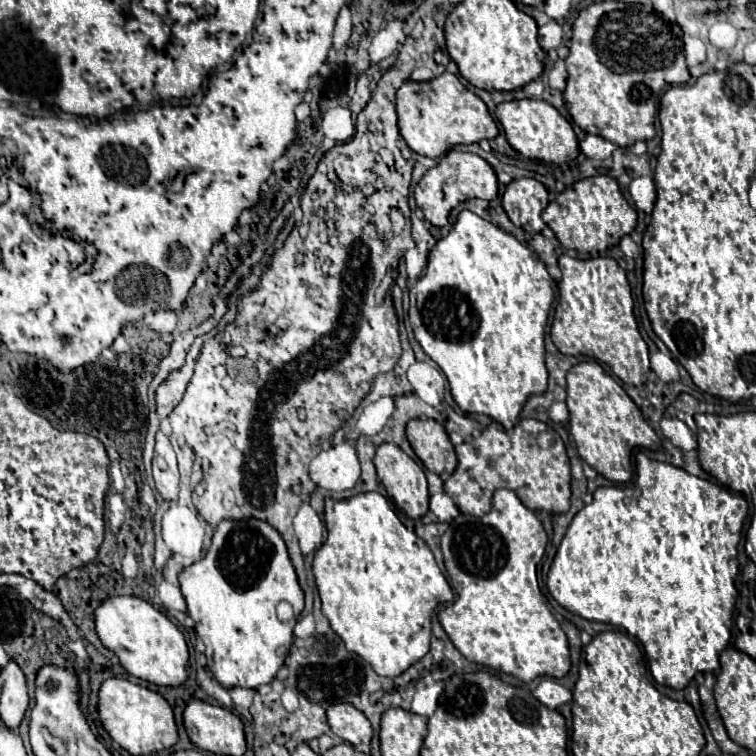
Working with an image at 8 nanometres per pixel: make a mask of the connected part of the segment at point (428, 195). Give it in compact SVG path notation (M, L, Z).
M450 150L440 164L430 168L420 184L414 190L416 204L424 212L424 218L432 222L434 226L446 226L448 224L448 214L454 206L460 202L472 200L472 198L482 198L482 200L494 200L498 198L498 178L494 168L480 156L476 154L466 154L458 150Z

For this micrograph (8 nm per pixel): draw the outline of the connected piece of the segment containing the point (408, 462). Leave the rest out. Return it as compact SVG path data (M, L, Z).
M384 444L384 446L378 446L376 456L374 456L374 464L376 464L378 478L380 478L380 482L386 488L388 498L392 498L394 504L408 518L416 520L416 518L420 518L420 516L424 516L428 512L428 498L430 498L430 494L428 494L428 482L426 482L424 470L408 454L404 454L398 446Z

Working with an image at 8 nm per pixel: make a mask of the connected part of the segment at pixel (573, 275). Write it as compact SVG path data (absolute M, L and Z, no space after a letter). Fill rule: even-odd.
M560 256L558 266L562 270L562 280L558 282L560 298L550 330L556 348L564 356L590 356L608 364L624 384L644 384L650 374L648 346L638 332L624 270L611 257L578 260Z

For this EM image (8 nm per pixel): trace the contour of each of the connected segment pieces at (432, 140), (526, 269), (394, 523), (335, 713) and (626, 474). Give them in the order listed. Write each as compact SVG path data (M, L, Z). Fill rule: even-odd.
M448 72L428 82L404 82L396 92L396 112L398 128L406 144L428 158L444 156L456 144L474 144L498 136L498 126L484 102Z
M462 210L456 224L450 230L450 234L436 242L436 246L432 248L432 252L428 256L426 272L416 282L416 302L418 302L418 312L420 312L420 318L422 318L422 326L412 326L412 330L414 330L416 340L420 342L422 350L446 374L452 398L464 412L468 412L468 414L486 414L492 420L500 422L510 432L518 424L518 416L520 416L522 406L526 404L526 400L534 394L544 394L546 392L546 388L548 388L548 370L546 370L546 364L544 364L544 328L546 328L546 322L548 322L548 312L550 312L552 302L556 298L555 288L557 288L557 284L546 272L544 262L532 250L528 250L524 244L520 244L512 234L500 230L498 226L486 222L484 218L476 216L470 210Z
M380 492L356 494L346 500L326 498L326 542L314 554L314 578L322 600L322 614L350 652L362 656L380 676L394 678L416 664L430 650L430 618L440 602L452 600L452 588L440 572L428 544L408 530Z
M334 704L328 708L326 716L332 732L342 740L354 746L372 740L372 724L352 704Z
M586 360L570 368L566 404L570 410L570 434L574 436L578 454L604 478L624 484L630 480L630 450L636 446L658 450L660 438L644 420L640 408L622 390L622 386L604 372L604 368Z

